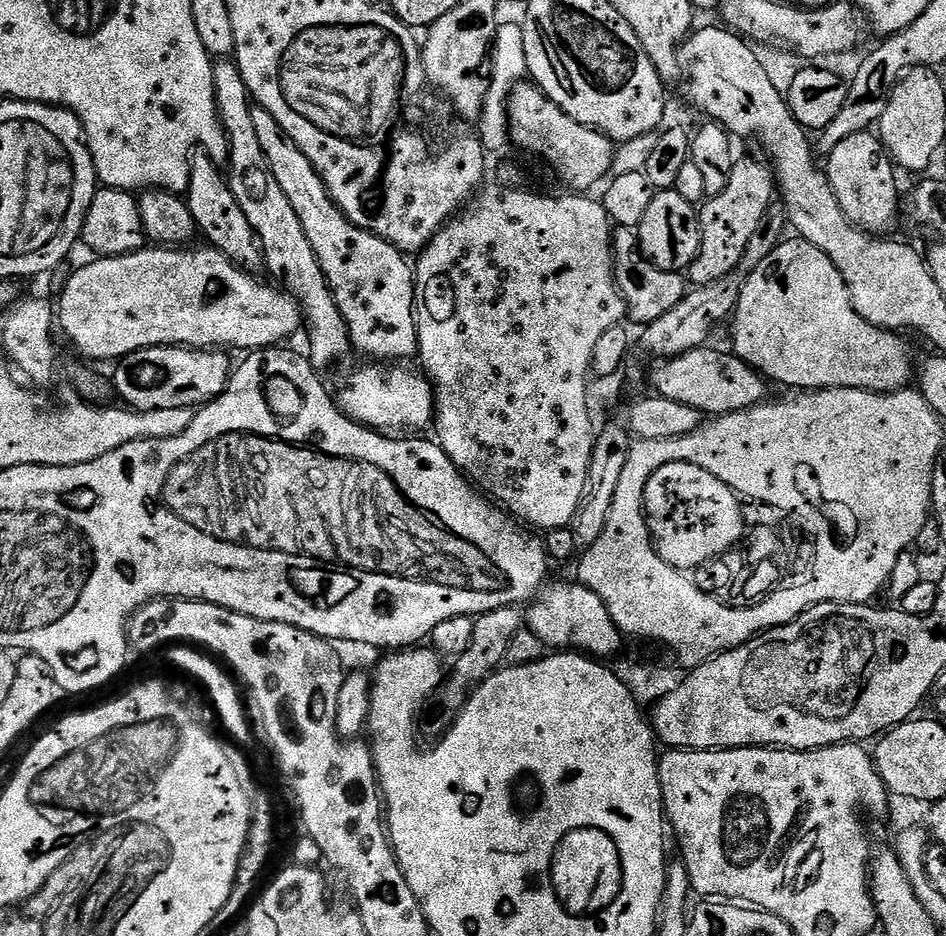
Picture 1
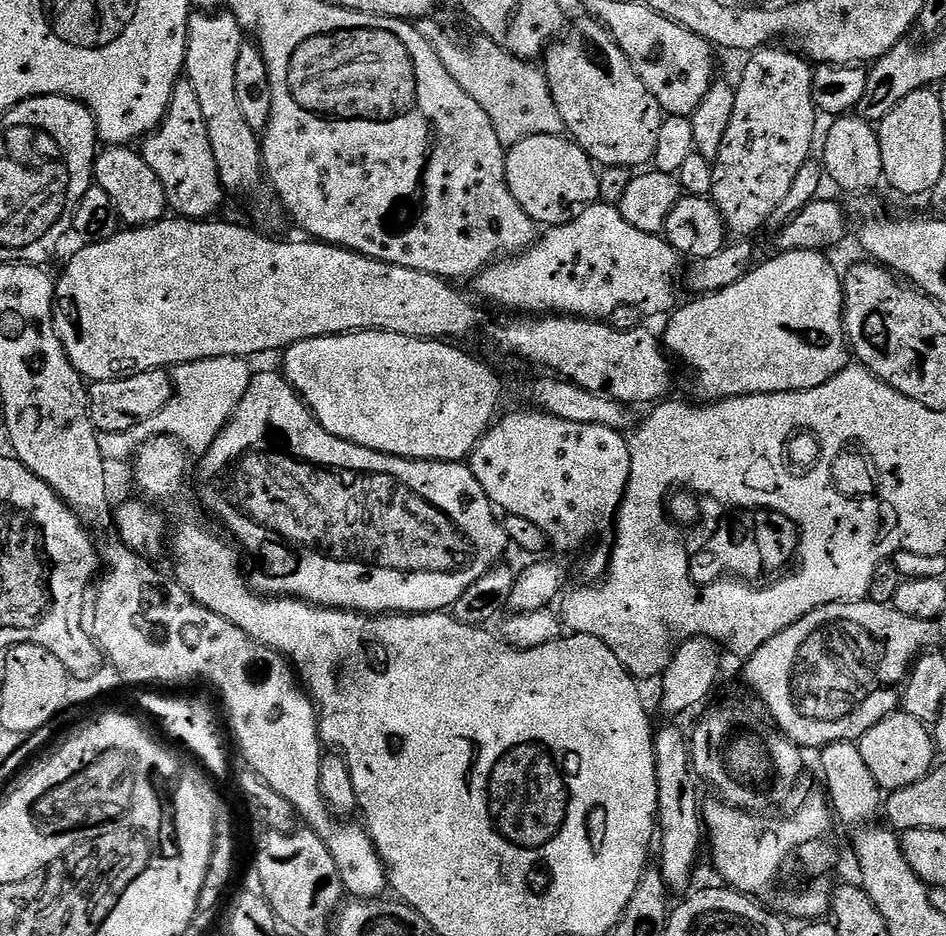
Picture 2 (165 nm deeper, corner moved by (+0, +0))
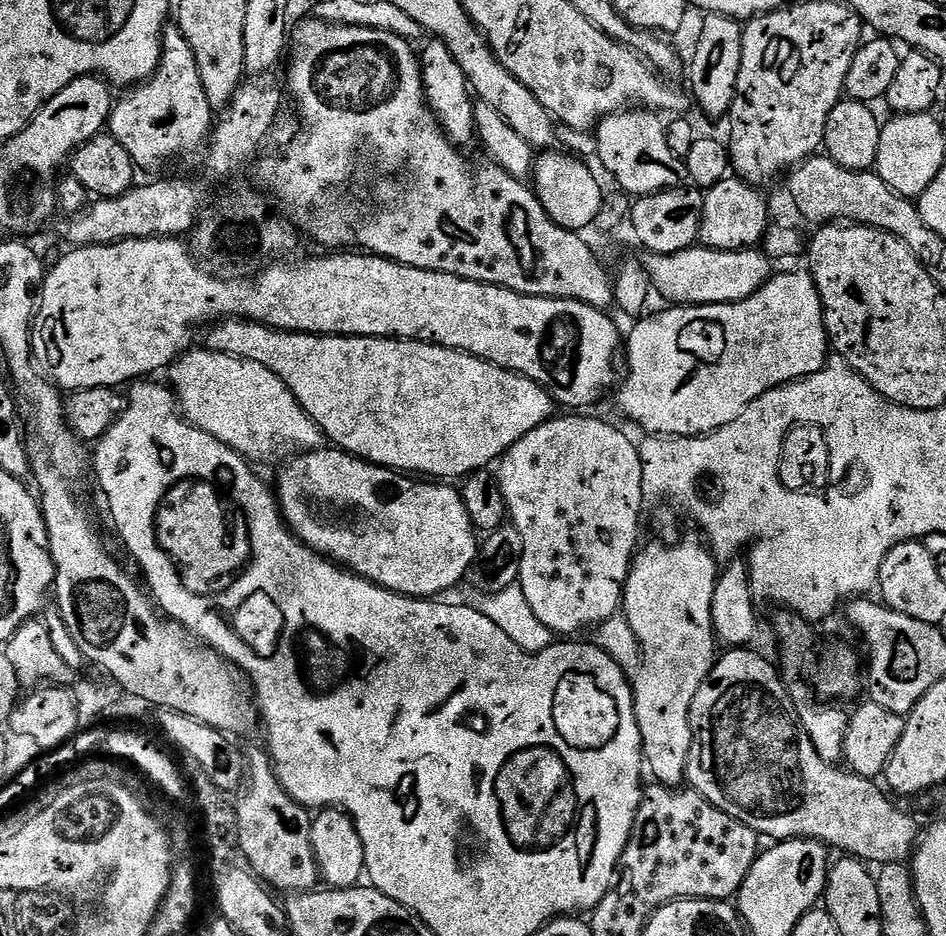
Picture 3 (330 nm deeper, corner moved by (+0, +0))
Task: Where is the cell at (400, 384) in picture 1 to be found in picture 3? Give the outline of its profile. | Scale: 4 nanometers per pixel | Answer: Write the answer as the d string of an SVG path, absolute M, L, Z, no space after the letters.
M239 318L209 323L206 331L208 333L204 336L203 347L207 351L230 354L234 358L258 362L274 374L278 374L286 382L286 386L292 391L296 401L304 407L306 414L310 414L313 422L335 447L350 453L351 456L358 456L361 460L368 461L369 464L379 464L382 468L390 468L401 474L419 474L421 477L435 478L440 482L456 482L456 479L459 481L461 478L467 478L474 472L495 465L500 457L510 450L510 446L514 446L514 442L518 442L526 434L530 434L530 430L553 419L558 408L556 401L552 399L551 392L545 390L538 382L526 378L520 372L500 368L488 360L459 352L456 348L425 344L423 340L401 340L390 336L318 336L311 332L282 332L269 328L268 325L262 324L258 320L241 320Z

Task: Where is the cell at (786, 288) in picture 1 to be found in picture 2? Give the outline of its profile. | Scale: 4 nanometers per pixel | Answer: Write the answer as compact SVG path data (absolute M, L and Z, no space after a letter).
M794 250L793 252L780 252L769 258L765 264L757 263L746 278L739 280L734 286L726 286L726 290L701 295L692 298L689 304L681 303L667 317L668 325L662 332L662 344L677 361L681 360L688 368L697 372L696 392L701 401L715 402L730 396L753 396L754 394L770 394L771 392L801 392L814 390L814 386L822 386L830 382L839 372L848 367L850 363L850 349L844 335L844 285L842 283L841 269L836 269L824 252L814 250Z

